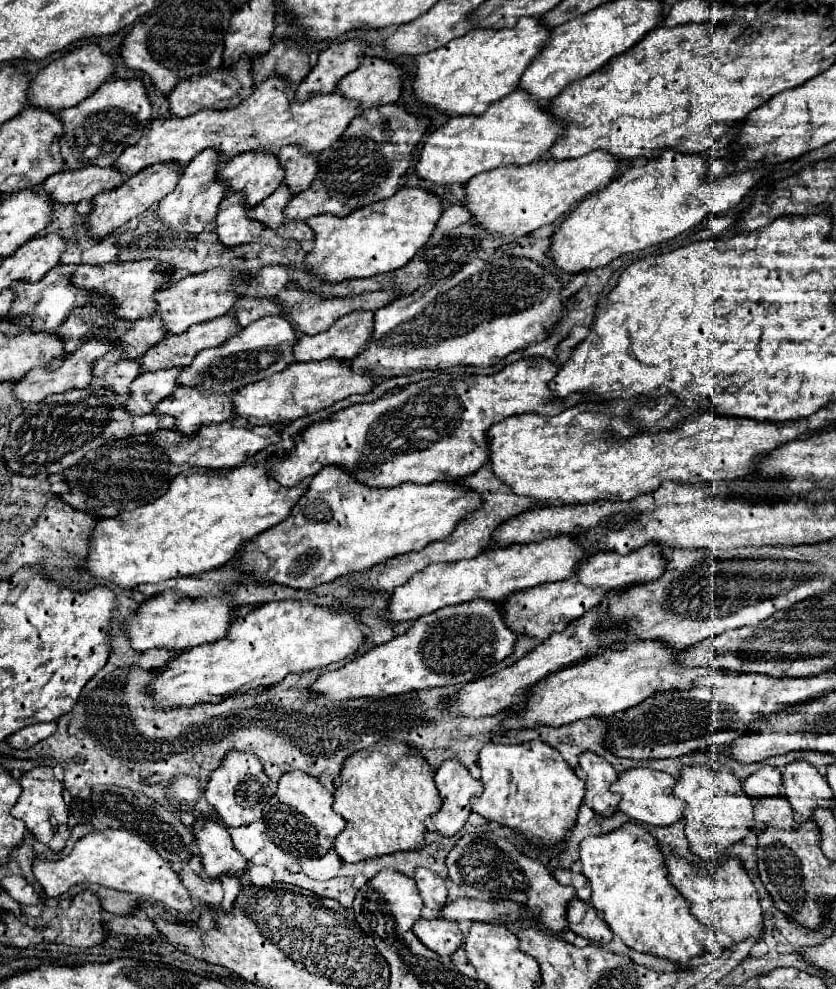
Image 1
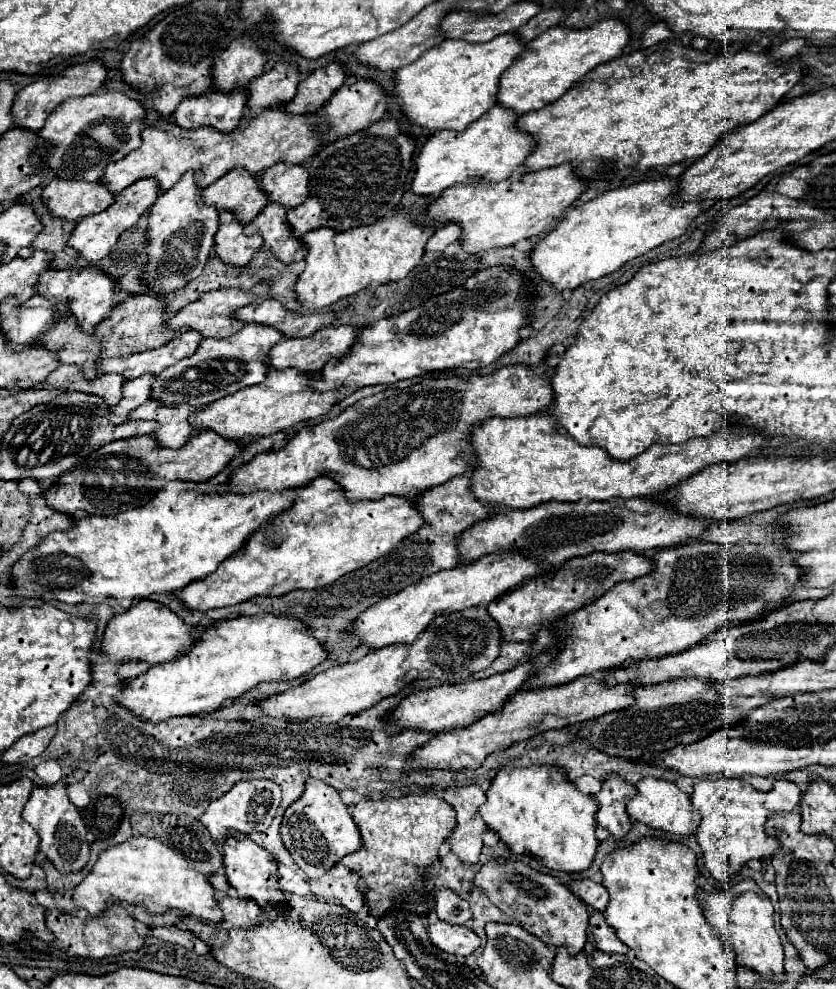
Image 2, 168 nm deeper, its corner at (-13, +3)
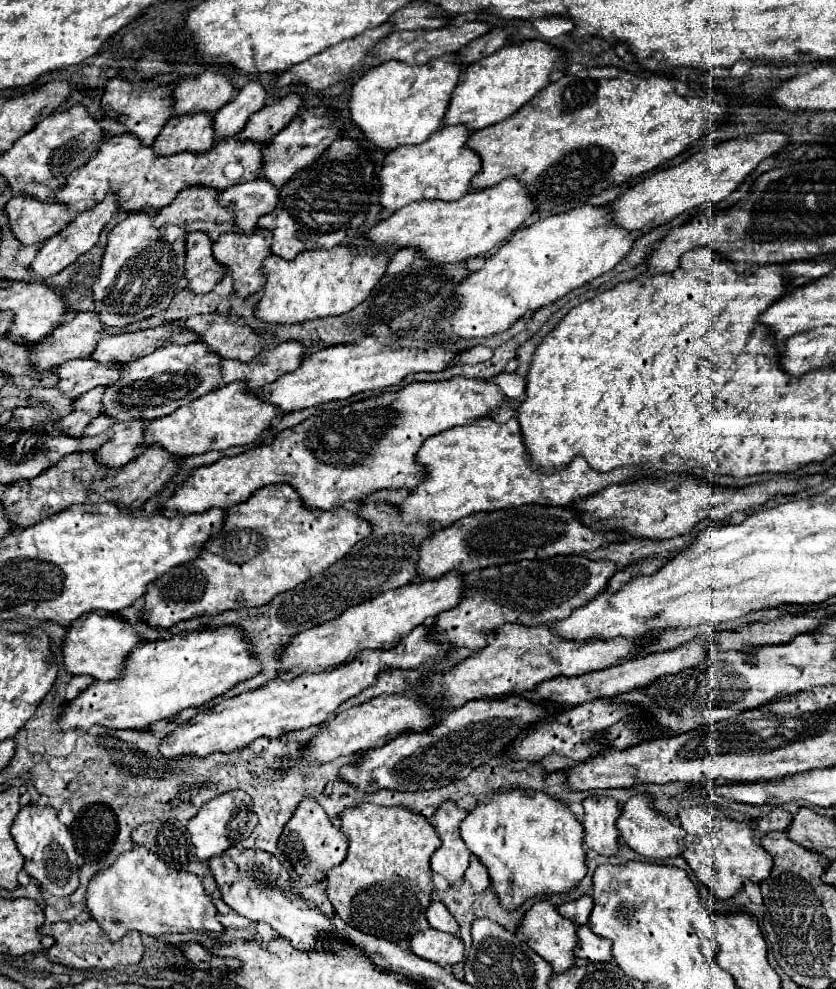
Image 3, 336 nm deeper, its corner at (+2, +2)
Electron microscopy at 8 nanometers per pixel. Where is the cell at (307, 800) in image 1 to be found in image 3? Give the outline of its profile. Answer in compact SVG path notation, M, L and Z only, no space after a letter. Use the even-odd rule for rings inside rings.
M304 799L298 805L292 819L288 821L288 825L284 827L284 831L278 839L278 847L284 855L284 859L290 861L292 867L296 869L302 883L314 885L314 883L320 883L326 879L328 869L340 865L346 859L348 839L344 837L344 833L340 829L336 829L330 823L326 811L320 807L320 803L316 799Z

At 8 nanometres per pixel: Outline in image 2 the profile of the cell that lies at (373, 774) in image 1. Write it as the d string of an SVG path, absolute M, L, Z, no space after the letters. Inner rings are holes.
M421 786L413 788L411 794L403 798L363 798L351 806L351 816L361 830L361 848L355 854L347 854L341 862L365 878L371 892L367 892L371 916L383 916L391 908L401 906L403 910L427 916L433 910L433 894L423 888L423 872L439 858L439 846L449 836L455 826L455 808L447 804L437 790L423 790Z

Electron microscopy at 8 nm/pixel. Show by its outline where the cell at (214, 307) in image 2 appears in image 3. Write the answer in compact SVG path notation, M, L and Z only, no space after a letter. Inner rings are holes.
M166 323L146 331L106 335L96 343L90 359L96 363L128 363L156 351L164 343L192 343L196 339L192 331L182 329L178 323Z

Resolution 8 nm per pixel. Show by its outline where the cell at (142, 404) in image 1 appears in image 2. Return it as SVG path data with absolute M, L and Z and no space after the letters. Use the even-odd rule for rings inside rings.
M147 374L147 376L135 378L135 380L127 380L123 384L123 400L111 408L109 420L113 424L123 424L129 420L127 414L131 414L131 410L149 402L151 400L151 386L153 386L155 378L157 378L155 374Z

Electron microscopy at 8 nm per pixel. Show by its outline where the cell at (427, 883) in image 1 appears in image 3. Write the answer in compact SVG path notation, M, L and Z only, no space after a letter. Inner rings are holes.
M432 901L428 911L426 911L426 917L430 921L430 927L434 927L438 931L444 931L444 933L452 933L452 935L458 933L458 923L452 917L452 913L446 909L444 903Z

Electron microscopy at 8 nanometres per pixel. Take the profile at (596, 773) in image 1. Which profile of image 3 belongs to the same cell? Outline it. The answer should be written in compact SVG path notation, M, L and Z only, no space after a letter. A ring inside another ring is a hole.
M592 797L584 799L584 843L600 855L612 857L618 853L618 829L616 819L620 815L618 803L612 797L602 797L594 801Z

